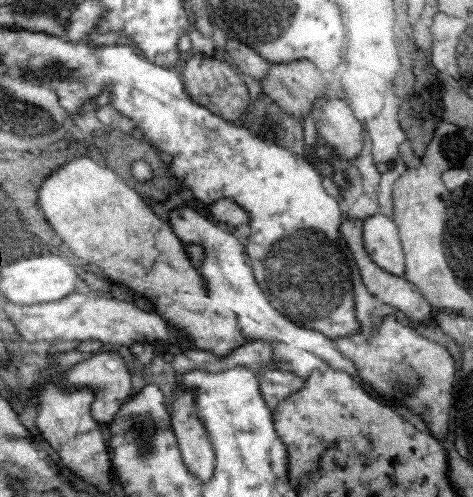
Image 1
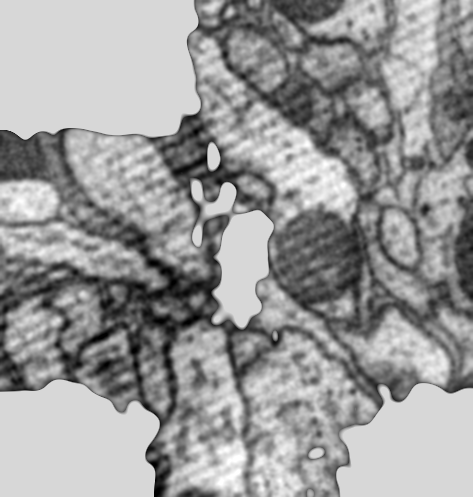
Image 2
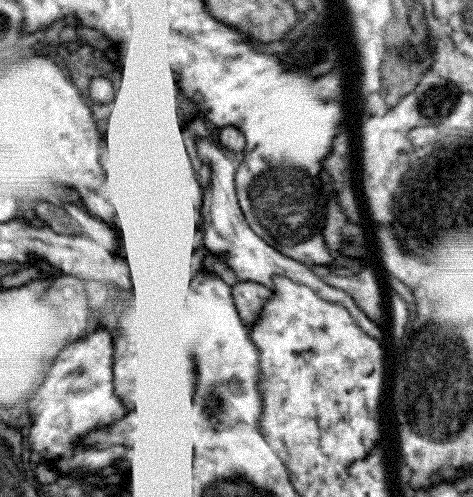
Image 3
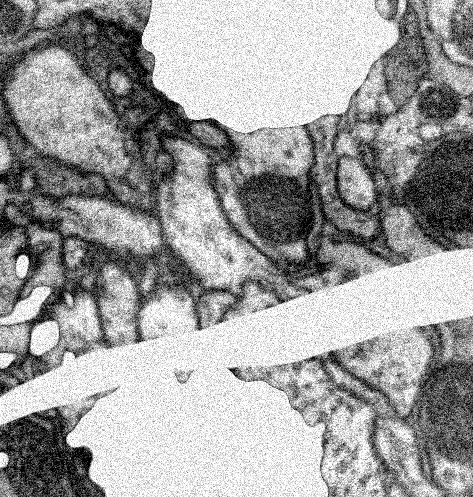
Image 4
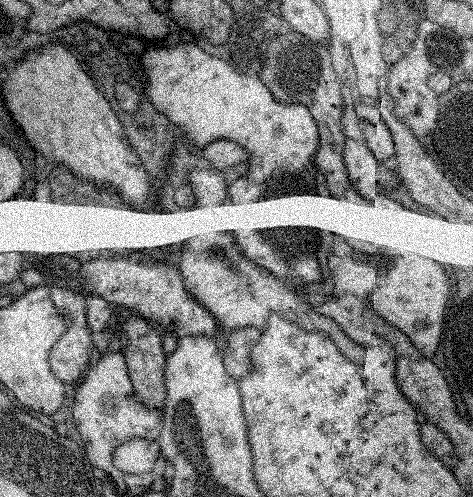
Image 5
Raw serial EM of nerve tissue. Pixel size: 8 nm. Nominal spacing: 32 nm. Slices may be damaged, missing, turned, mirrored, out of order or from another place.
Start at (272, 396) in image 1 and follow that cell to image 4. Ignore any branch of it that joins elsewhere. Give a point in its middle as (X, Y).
(213, 305)

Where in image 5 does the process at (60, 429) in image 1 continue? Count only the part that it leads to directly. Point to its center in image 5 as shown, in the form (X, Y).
(18, 336)

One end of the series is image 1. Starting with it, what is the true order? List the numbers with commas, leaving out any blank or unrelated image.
1, 2, 3, 4, 5

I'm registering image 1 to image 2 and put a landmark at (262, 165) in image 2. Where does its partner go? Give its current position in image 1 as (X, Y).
(238, 191)

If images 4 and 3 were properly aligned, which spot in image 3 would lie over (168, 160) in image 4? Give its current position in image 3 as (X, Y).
(208, 174)

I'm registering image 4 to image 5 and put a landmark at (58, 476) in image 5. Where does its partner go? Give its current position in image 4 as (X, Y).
(29, 450)

